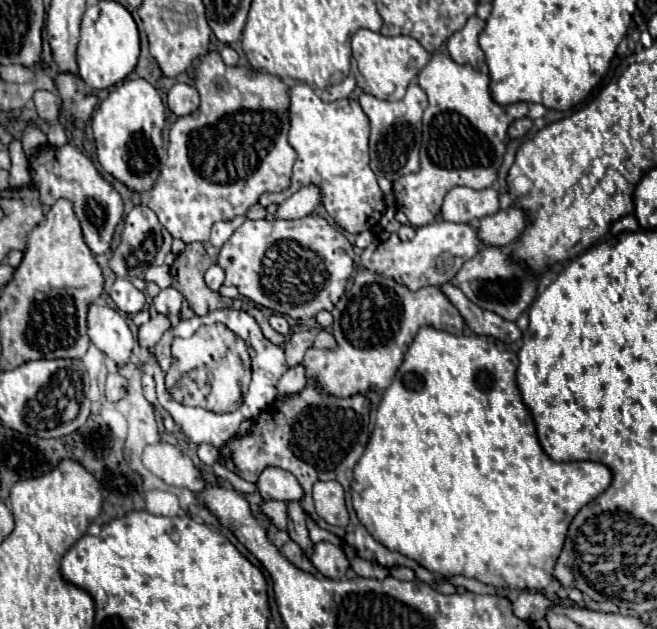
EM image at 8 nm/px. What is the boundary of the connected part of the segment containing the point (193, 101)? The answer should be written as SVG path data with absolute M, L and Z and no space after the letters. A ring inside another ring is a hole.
M174 84L168 92L168 108L176 116L188 116L200 106L200 96L198 90L190 84Z

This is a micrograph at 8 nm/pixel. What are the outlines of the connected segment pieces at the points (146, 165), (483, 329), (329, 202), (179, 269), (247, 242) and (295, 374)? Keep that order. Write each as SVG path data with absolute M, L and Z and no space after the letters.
M142 78L118 84L92 116L96 158L104 172L120 180L128 190L144 194L156 186L166 150L162 142L164 104L152 84Z
M446 282L446 284L440 286L440 290L458 308L458 312L462 314L462 318L466 320L466 324L470 326L470 330L474 334L494 336L494 338L498 338L502 342L516 342L518 338L522 338L522 332L516 326L516 322L508 322L508 320L500 318L498 314L476 306L454 284Z
M292 84L290 88L290 134L288 142L298 158L292 172L288 194L306 184L322 188L322 204L326 212L350 234L370 230L386 210L376 174L370 170L366 114L354 98L322 102L308 84Z
M194 242L186 246L186 250L174 260L170 268L174 280L172 286L184 294L186 302L198 316L204 316L212 308L222 306L220 294L210 290L204 282L204 272L210 264L212 260L206 254L204 246L200 242Z
M310 214L306 218L300 218L300 220L246 220L234 234L232 238L220 248L220 254L218 254L218 266L226 272L226 286L236 286L238 292L246 298L250 298L252 302L256 304L262 304L274 312L280 312L280 314L288 314L290 318L294 320L308 320L308 318L314 318L320 310L332 310L336 306L336 302L340 300L340 296L344 294L344 288L348 284L348 278L352 276L354 272L354 246L348 242L348 238L336 228L332 226L326 218L318 216L318 214Z
M296 364L296 366L288 368L288 372L278 382L278 392L282 396L288 396L288 394L294 394L294 392L300 392L304 386L306 386L304 364Z

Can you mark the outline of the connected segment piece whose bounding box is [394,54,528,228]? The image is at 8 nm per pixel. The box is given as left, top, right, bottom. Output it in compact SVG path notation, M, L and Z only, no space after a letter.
M434 54L418 74L418 84L430 102L424 110L420 170L394 182L396 200L404 204L412 226L418 228L434 222L444 194L454 186L482 190L496 182L506 152L508 126L528 116L528 104L498 106L490 96L488 82L488 74L474 70L470 64L456 64L446 54Z

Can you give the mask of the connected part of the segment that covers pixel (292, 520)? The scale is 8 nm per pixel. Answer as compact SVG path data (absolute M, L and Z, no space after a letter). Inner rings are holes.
M298 502L288 504L288 534L304 550L304 554L310 558L314 544L312 544L312 540L308 536L306 516L304 516L304 510L302 510L302 506Z

